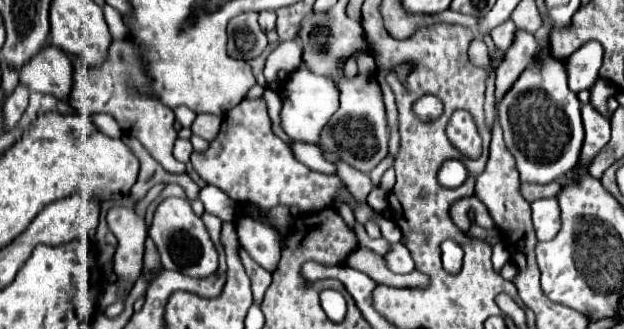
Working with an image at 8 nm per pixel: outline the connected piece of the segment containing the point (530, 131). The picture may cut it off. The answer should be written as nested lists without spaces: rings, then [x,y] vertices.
[[[550,58],[542,68],[526,68],[510,92],[498,102],[498,118],[506,148],[516,158],[520,182],[550,184],[552,180],[564,178],[576,166],[584,140],[580,100],[566,84],[566,72],[560,60]]]

